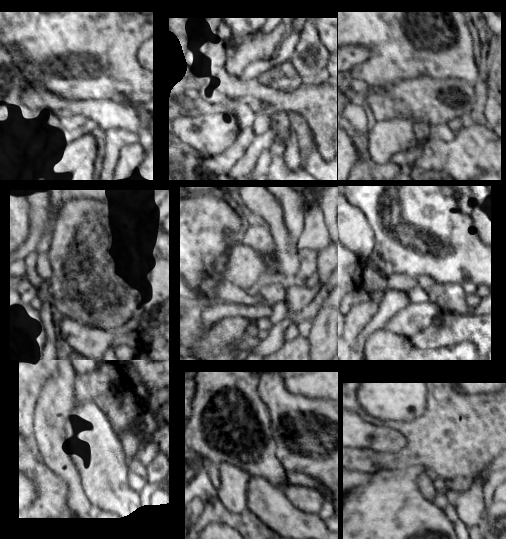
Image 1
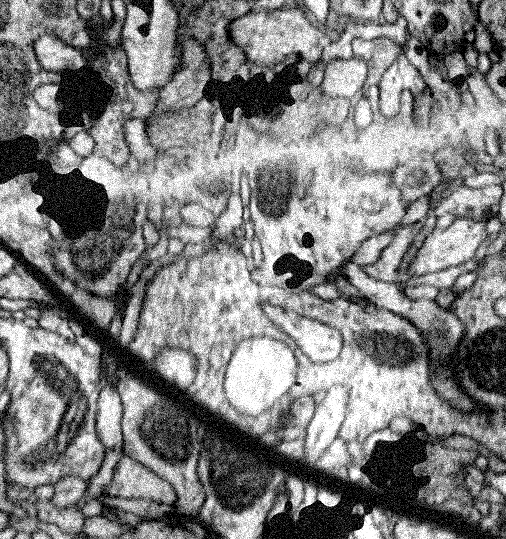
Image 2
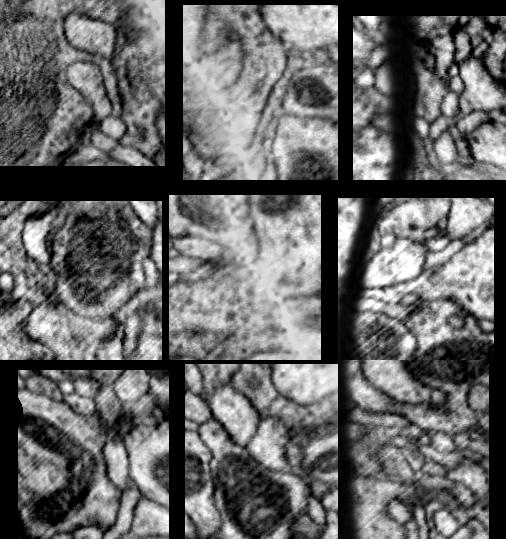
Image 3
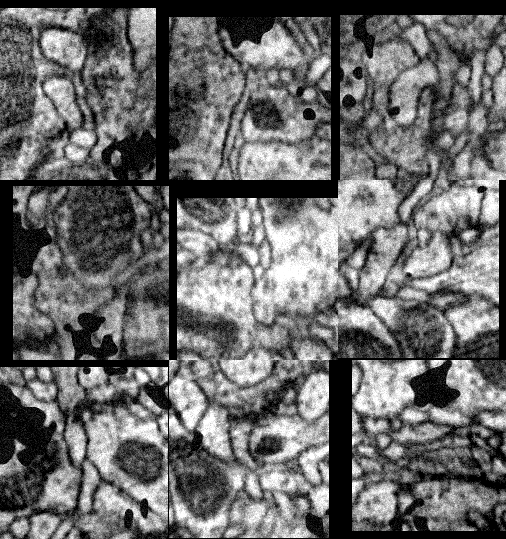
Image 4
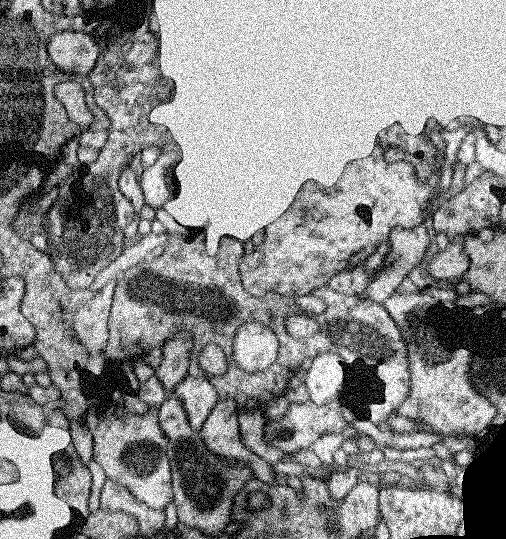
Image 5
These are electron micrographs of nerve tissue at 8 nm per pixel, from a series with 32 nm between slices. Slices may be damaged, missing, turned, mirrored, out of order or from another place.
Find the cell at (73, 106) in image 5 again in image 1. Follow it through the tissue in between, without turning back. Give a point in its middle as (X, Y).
(160, 374)

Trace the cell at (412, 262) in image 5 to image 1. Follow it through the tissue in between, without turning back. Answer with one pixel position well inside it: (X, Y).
(115, 137)

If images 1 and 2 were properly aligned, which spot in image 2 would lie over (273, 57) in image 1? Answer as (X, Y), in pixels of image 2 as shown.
(456, 186)

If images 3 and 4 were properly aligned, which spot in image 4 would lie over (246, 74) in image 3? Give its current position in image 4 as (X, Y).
(211, 96)

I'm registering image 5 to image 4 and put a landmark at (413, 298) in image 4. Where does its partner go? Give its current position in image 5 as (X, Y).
(430, 298)

